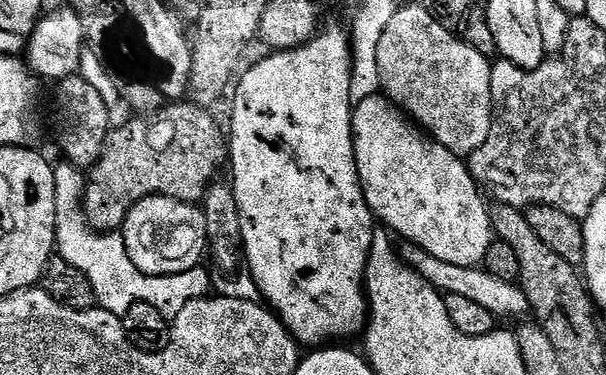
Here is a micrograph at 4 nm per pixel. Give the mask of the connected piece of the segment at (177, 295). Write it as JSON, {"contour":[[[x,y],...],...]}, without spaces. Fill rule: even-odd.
{"contour":[[[59,162],[54,167],[54,184],[56,185],[56,225],[54,226],[54,242],[57,254],[68,265],[80,269],[94,290],[97,306],[103,311],[111,311],[116,316],[125,315],[133,303],[147,303],[157,311],[169,312],[172,306],[175,312],[184,309],[193,299],[207,294],[206,286],[210,279],[202,272],[195,270],[193,274],[173,278],[164,275],[146,275],[128,257],[126,246],[121,234],[103,233],[94,230],[86,222],[84,214],[84,192],[87,176],[83,168],[75,167],[72,163]],[[178,283],[178,287],[176,284]]]}

